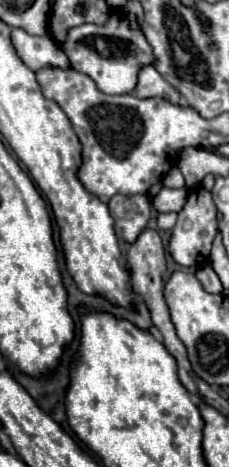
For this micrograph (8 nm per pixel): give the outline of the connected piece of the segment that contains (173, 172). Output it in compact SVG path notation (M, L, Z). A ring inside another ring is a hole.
M173 167L166 173L166 177L164 177L164 187L184 187L186 185L186 181L184 181L184 177L182 177L182 173L176 167Z

